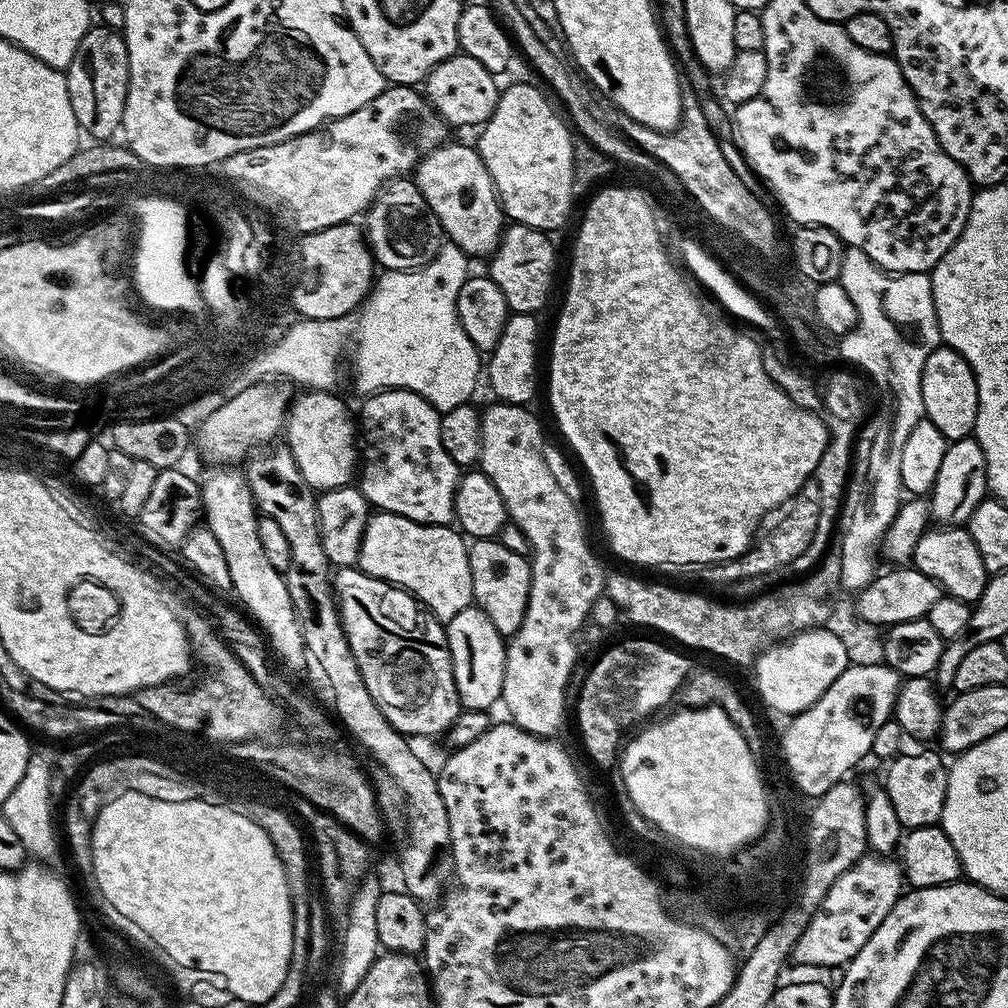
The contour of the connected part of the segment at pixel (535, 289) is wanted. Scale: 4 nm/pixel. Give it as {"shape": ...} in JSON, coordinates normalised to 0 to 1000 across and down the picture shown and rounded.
{"shape":[[[505,221],[496,236],[496,243],[486,255],[488,263],[482,266],[483,273],[498,288],[509,311],[535,311],[535,306],[543,300],[548,290],[548,277],[552,274],[552,246],[544,234],[547,233],[535,226]]]}

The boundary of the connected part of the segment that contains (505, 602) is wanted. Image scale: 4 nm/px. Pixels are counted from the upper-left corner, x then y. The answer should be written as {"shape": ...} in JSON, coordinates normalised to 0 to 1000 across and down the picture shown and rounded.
{"shape":[[[489,534],[468,536],[464,540],[464,557],[471,602],[477,603],[482,613],[490,617],[497,631],[506,633],[514,625],[514,621],[518,621],[518,613],[522,609],[528,576],[525,553],[510,550],[510,546],[502,546],[502,542],[498,542],[495,535]]]}

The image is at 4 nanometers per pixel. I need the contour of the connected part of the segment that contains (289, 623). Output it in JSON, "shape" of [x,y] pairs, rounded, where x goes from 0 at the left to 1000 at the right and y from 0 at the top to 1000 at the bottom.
{"shape":[[[206,462],[203,465],[202,473],[196,476],[200,508],[206,514],[204,523],[212,530],[212,534],[216,534],[220,550],[224,550],[230,587],[239,595],[237,598],[241,606],[261,627],[273,654],[283,664],[298,663],[302,655],[307,654],[306,645],[302,641],[298,618],[292,609],[283,568],[272,565],[260,546],[260,537],[256,534],[256,505],[246,475],[234,462]]]}

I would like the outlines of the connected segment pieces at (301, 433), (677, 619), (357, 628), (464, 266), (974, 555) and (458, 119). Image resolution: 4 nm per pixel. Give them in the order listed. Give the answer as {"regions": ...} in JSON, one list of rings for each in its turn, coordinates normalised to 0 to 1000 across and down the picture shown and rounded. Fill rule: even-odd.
{"regions":[[[[303,388],[289,398],[284,414],[284,441],[310,485],[324,486],[348,481],[355,464],[355,425],[345,405],[328,388]]],[[[825,542],[805,567],[775,577],[737,597],[726,597],[730,599],[717,599],[714,595],[705,595],[690,587],[678,587],[663,579],[642,579],[631,571],[607,566],[601,571],[601,589],[612,604],[618,610],[620,607],[629,618],[656,627],[651,628],[656,632],[668,631],[672,640],[680,639],[675,640],[680,644],[695,643],[718,655],[745,660],[757,644],[777,637],[791,627],[803,626],[796,617],[798,613],[802,617],[811,615],[814,621],[820,620],[825,611],[826,598],[830,594],[829,587],[834,586],[834,573],[835,546],[832,542]]],[[[353,562],[332,564],[331,592],[337,605],[341,628],[347,637],[348,648],[359,667],[363,683],[387,717],[409,732],[429,730],[432,726],[439,727],[447,722],[456,710],[458,699],[450,677],[441,620],[424,606],[408,587],[394,583],[391,579],[384,579],[382,575],[362,571]]],[[[440,240],[438,241],[432,256],[426,258],[425,261],[418,262],[415,266],[408,266],[405,270],[387,270],[381,268],[372,275],[371,285],[365,291],[363,299],[352,314],[352,317],[354,316],[353,326],[349,329],[349,373],[353,376],[353,385],[355,388],[361,389],[360,391],[368,391],[371,389],[380,389],[387,385],[401,385],[405,389],[410,389],[416,396],[427,399],[429,404],[438,411],[463,401],[469,396],[467,393],[468,388],[472,385],[472,376],[475,373],[477,376],[478,373],[478,350],[476,346],[470,343],[470,339],[466,339],[462,327],[458,327],[458,319],[454,315],[454,304],[452,303],[454,288],[458,288],[458,284],[464,279],[466,273],[464,262],[466,262],[466,256],[453,242]]],[[[933,522],[928,526],[922,526],[915,534],[911,534],[911,542],[907,542],[903,557],[904,563],[919,569],[919,573],[927,573],[927,577],[931,577],[939,590],[956,595],[960,600],[967,600],[974,585],[978,585],[982,568],[974,558],[974,550],[970,550],[970,542],[966,542],[966,534],[956,522]]],[[[453,54],[442,58],[430,71],[425,72],[419,83],[419,90],[441,123],[449,128],[468,126],[471,128],[473,125],[483,123],[496,99],[497,88],[492,87],[492,79],[493,76],[486,69],[482,69],[478,62]]]]}

